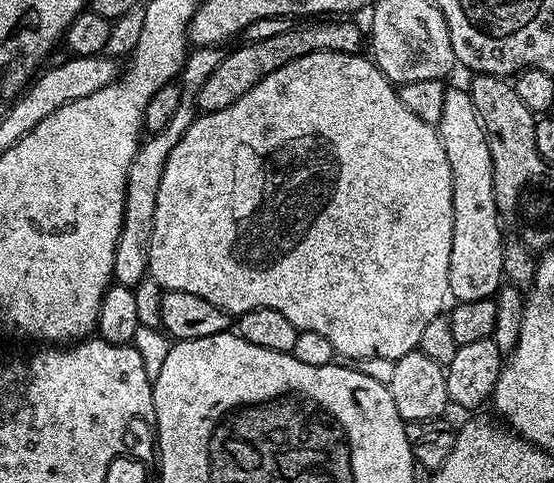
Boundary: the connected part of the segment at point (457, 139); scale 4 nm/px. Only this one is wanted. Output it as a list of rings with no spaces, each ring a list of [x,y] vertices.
[[[447,88],[444,109],[437,123],[438,138],[444,143],[454,184],[452,255],[448,263],[450,297],[455,302],[491,299],[503,284],[502,247],[504,225],[498,216],[494,194],[494,168],[490,144],[478,121],[476,107],[465,88]]]

